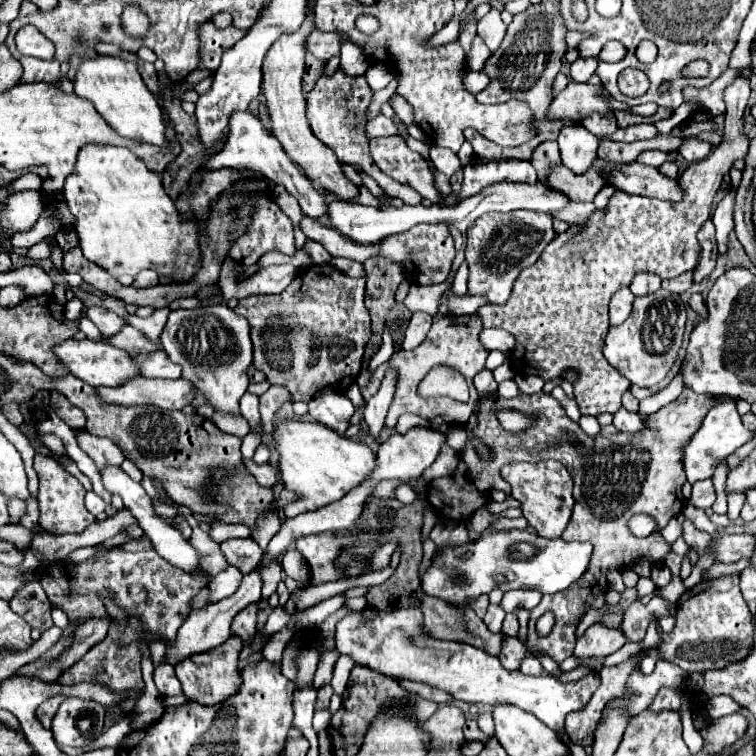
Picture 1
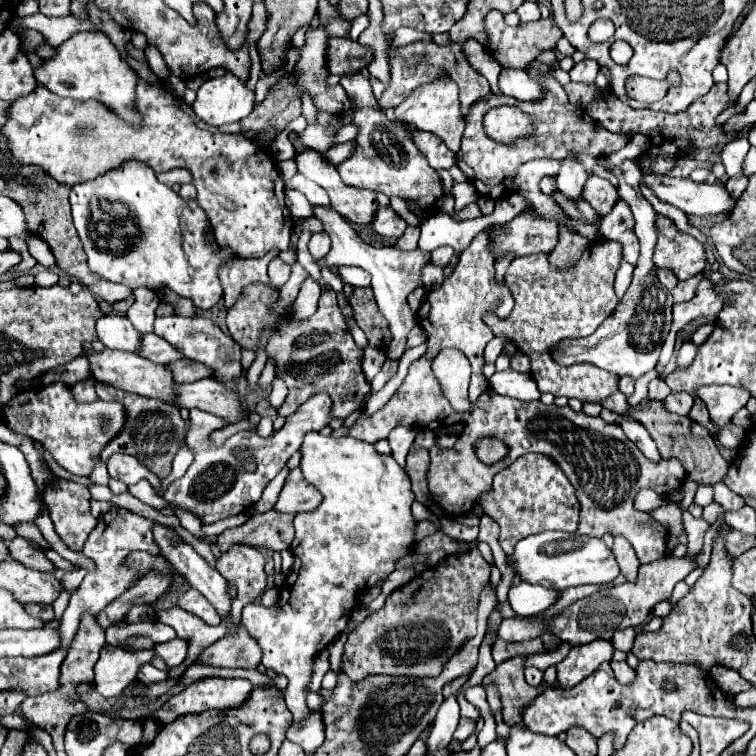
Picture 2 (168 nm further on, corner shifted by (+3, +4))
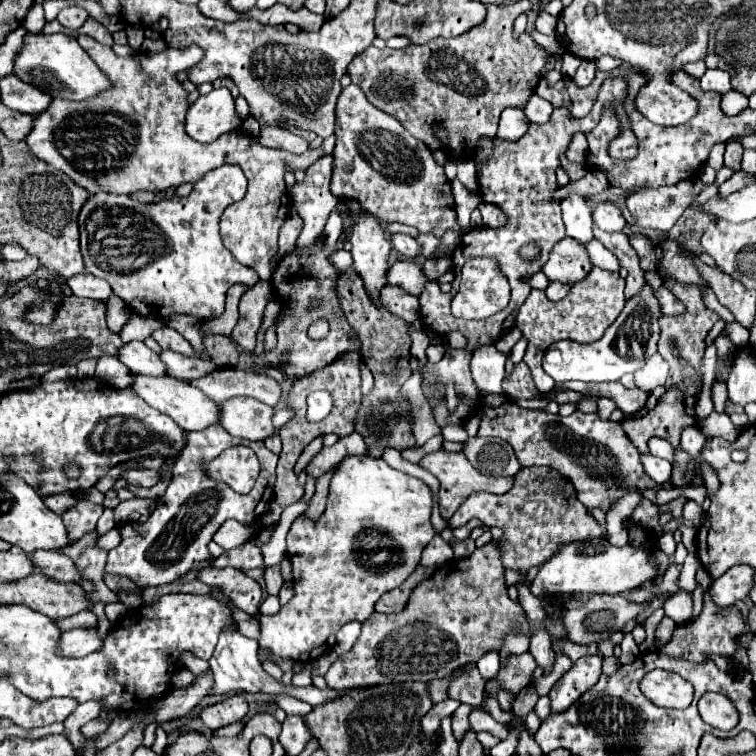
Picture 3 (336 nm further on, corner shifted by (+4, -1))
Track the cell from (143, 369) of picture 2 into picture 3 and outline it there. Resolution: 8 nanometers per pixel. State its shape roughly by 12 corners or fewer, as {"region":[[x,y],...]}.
{"region":[[137,375],[135,393],[187,433],[219,425],[221,407],[175,377]]}

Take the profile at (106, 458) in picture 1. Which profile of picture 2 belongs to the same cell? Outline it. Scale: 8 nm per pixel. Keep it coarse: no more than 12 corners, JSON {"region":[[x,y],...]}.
{"region":[[128,454],[108,458],[108,474],[128,486],[148,478],[155,490],[161,481]]}

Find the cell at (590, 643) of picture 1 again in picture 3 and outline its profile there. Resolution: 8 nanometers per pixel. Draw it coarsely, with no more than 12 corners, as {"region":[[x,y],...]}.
{"region":[[585,655],[553,685],[551,713],[563,713],[601,675],[601,657]]}

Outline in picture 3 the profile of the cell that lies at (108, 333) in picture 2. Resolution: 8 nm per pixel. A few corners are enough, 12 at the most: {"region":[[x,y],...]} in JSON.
{"region":[[131,341],[119,361],[139,375],[167,375],[145,343]]}

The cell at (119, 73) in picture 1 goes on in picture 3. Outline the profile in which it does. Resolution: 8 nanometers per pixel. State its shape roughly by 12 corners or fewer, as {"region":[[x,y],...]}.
{"region":[[27,31],[13,75],[83,101],[111,87],[75,35]]}

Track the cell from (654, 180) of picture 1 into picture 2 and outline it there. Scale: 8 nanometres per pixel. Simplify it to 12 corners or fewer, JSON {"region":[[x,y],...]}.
{"region":[[656,172],[642,182],[686,214],[728,214],[728,190]]}

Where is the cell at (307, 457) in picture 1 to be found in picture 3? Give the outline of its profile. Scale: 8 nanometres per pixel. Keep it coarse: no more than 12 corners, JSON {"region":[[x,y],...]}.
{"region":[[343,459],[325,513],[297,517],[295,595],[257,617],[299,663],[415,571],[433,493]]}

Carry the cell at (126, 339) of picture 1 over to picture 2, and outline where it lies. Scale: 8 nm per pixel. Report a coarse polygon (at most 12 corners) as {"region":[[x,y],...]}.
{"region":[[142,334],[140,356],[168,364],[182,358],[164,338]]}

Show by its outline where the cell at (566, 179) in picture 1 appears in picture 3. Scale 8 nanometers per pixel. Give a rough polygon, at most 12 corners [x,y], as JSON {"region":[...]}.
{"region":[[609,201],[595,205],[595,227],[619,233],[623,213]]}

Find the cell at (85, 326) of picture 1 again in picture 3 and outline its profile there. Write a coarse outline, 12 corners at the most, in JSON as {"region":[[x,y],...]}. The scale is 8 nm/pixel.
{"region":[[101,357],[95,377],[109,387],[131,387],[133,373],[117,357]]}

